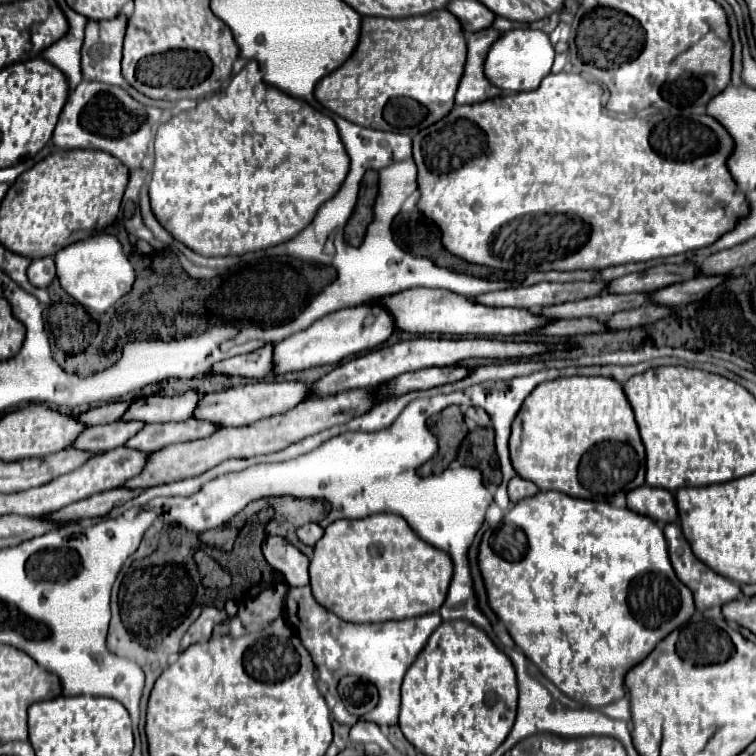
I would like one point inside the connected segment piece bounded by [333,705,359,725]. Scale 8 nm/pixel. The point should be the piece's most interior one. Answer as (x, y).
(340, 713)

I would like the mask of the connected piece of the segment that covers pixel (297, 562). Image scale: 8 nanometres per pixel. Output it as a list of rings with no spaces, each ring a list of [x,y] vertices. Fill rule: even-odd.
[[[267,537],[263,555],[275,571],[283,571],[289,587],[309,585],[309,559],[283,537]]]

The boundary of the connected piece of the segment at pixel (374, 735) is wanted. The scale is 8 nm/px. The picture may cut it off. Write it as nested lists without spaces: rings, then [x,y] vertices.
[[[357,721],[353,727],[351,727],[351,741],[359,741],[359,743],[369,743],[369,741],[373,741],[373,743],[377,743],[383,751],[387,751],[389,755],[393,755],[395,753],[395,749],[393,749],[393,745],[389,743],[389,739],[381,733],[381,729],[379,729],[379,725],[375,725],[375,723],[371,723],[371,721]]]

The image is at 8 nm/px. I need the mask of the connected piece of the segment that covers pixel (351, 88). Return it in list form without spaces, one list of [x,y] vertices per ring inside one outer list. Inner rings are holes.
[[[447,9],[421,17],[365,17],[353,55],[315,87],[317,101],[361,127],[415,135],[455,107],[467,45],[463,29]]]

